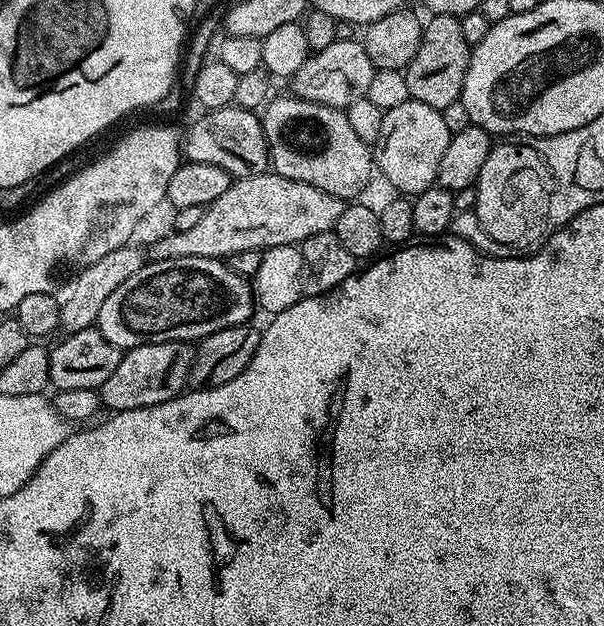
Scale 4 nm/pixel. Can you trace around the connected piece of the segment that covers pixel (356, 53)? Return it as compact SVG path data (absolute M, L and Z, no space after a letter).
M338 38L331 45L327 45L327 49L310 54L303 69L293 75L291 91L300 99L344 109L351 105L351 101L359 101L368 96L374 70L371 57L367 57L364 42L356 38Z

